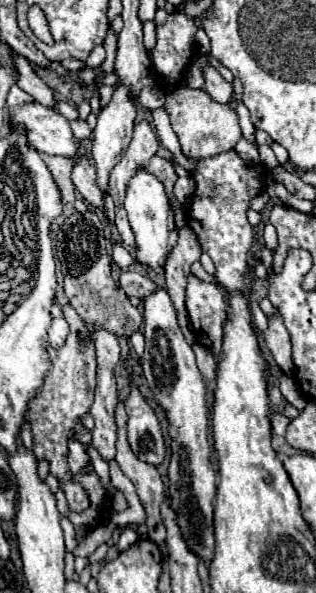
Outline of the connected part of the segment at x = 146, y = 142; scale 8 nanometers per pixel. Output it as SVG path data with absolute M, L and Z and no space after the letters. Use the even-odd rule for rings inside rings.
M142 120L134 126L132 142L126 154L110 172L110 194L114 196L116 202L116 228L126 246L136 246L136 236L128 224L126 210L124 210L126 184L138 168L144 168L148 164L148 160L156 154L156 150L158 150L158 138L154 134L154 128L146 120Z

